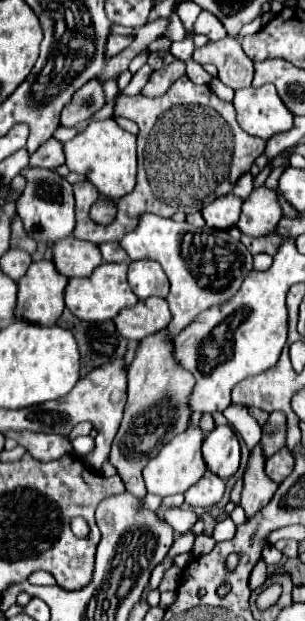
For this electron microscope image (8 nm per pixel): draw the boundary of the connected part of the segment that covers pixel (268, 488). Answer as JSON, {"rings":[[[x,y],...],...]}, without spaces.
{"rings":[[[259,446],[251,452],[243,480],[245,480],[245,484],[243,484],[243,494],[241,494],[239,506],[245,510],[245,516],[251,518],[263,506],[269,504],[269,500],[273,498],[273,494],[277,490],[277,484],[273,484],[271,478],[267,478],[267,474],[265,474],[265,458],[263,458]]]}

